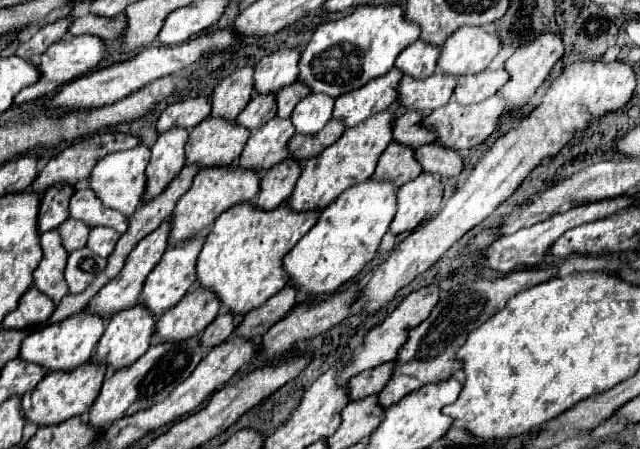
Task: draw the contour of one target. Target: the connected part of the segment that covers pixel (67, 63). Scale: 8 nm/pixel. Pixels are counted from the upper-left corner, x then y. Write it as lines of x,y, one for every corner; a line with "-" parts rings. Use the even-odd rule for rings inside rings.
66,36
62,38
58,44
52,44
40,58
38,62
38,68
42,72
40,80
32,86
26,86
18,96
16,96
16,104
22,104
22,102
32,102
36,98
42,98
42,96
50,96
54,94
60,86
68,84
70,80
76,80
78,76
84,76
86,72
90,72
104,56
106,56
106,42
98,36

